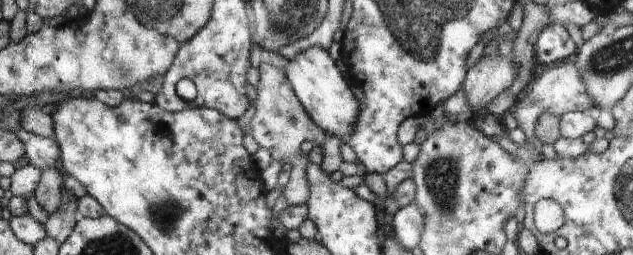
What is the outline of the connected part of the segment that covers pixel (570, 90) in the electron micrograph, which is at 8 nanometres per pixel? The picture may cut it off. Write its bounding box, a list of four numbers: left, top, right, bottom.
[510,62,597,140]

